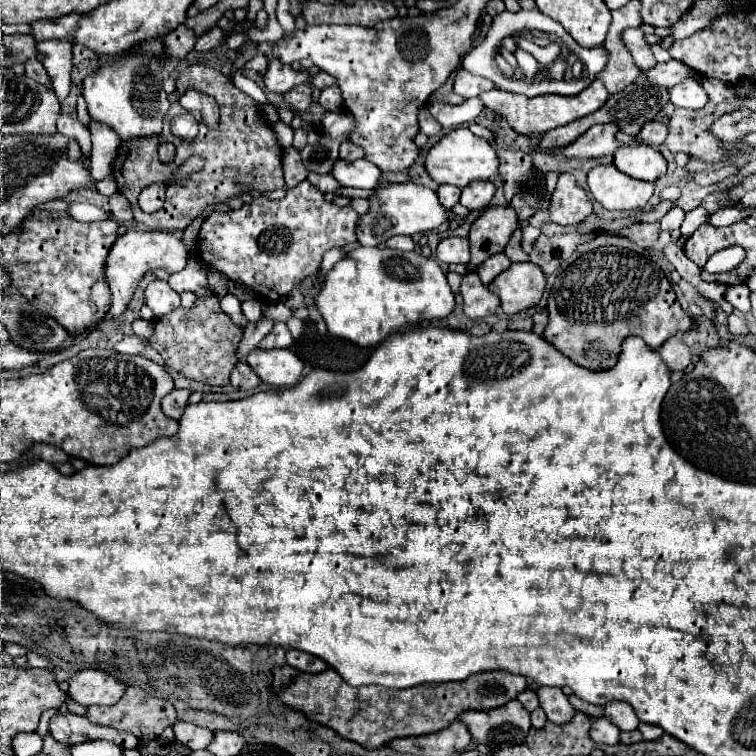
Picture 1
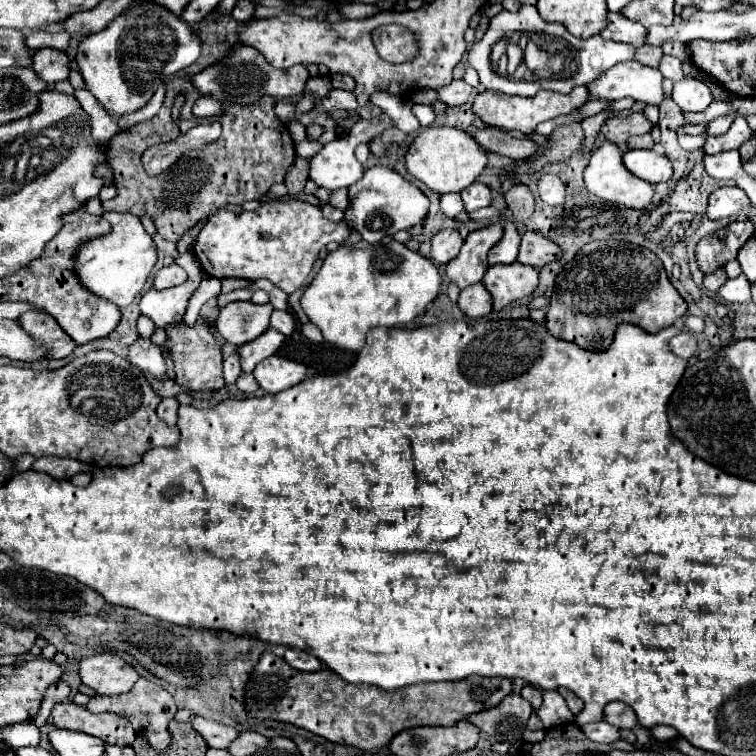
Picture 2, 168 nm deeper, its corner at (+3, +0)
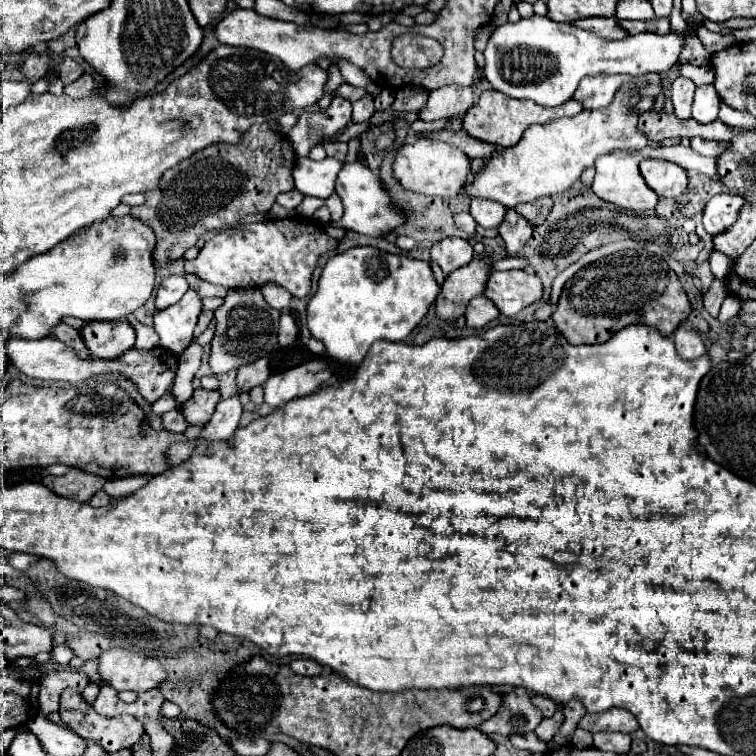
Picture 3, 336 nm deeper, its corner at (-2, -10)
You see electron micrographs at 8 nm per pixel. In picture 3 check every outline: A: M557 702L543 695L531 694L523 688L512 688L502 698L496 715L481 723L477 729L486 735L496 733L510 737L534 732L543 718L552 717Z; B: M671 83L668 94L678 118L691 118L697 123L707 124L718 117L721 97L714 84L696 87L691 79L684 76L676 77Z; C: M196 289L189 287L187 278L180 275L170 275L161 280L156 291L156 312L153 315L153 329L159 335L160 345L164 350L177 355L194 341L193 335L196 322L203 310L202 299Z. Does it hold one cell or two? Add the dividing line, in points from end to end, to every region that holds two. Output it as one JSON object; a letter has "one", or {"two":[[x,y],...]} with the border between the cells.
{"A":{"two":[[531,694],[531,702],[543,717]]},"B":{"two":[[697,87],[692,95],[691,117]]},"C":{"two":[[189,288],[176,302],[157,310]]}}

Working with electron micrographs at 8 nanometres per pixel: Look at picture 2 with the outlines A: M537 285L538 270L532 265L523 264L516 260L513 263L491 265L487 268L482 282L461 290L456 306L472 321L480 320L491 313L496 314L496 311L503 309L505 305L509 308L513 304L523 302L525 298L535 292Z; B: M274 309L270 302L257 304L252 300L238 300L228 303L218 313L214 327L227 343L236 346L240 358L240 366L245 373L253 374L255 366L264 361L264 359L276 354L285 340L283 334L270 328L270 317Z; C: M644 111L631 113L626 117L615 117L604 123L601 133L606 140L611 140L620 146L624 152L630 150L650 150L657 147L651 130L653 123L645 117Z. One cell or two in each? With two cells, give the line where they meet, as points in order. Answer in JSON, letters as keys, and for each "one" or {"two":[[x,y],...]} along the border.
{"A":{"two":[[482,282],[482,285],[491,297],[491,309],[493,312]]},"B":{"two":[[269,328],[253,339],[237,348]]},"C":{"two":[[650,133],[631,136],[625,142],[627,148]]}}

